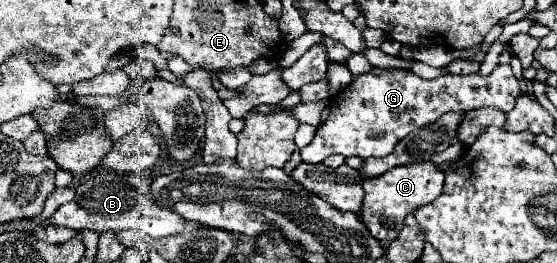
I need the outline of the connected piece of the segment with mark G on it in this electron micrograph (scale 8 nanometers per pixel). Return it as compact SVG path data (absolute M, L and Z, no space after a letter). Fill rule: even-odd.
M497 65L487 77L473 75L443 75L433 81L423 81L411 71L401 69L371 69L359 75L331 101L329 117L317 127L315 139L301 149L305 163L321 163L333 153L345 157L385 157L411 131L435 123L447 111L471 111L483 105L499 107L509 113L515 99L521 95L519 81L513 77L511 65Z

